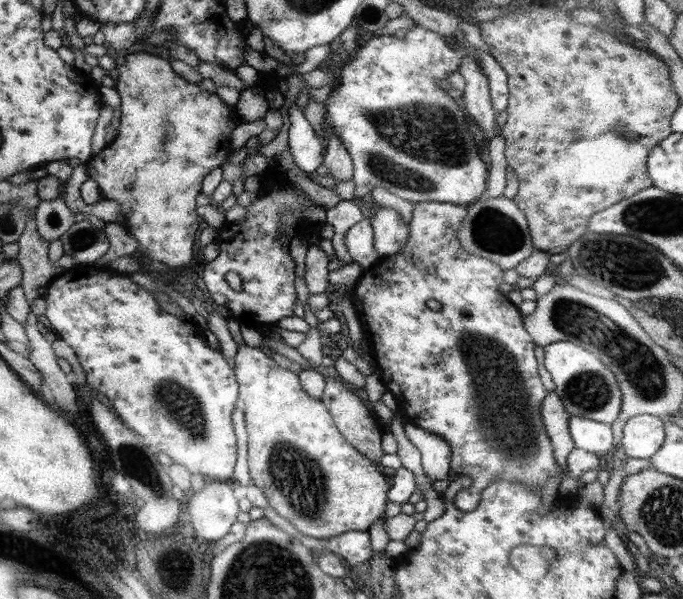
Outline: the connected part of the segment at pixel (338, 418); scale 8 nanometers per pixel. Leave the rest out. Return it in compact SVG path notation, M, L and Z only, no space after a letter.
M324 378L323 394L321 395L323 406L333 419L333 424L342 438L359 454L373 463L379 463L381 456L381 437L385 434L383 426L379 423L379 418L372 410L365 408L363 402L353 393L353 390L340 380Z

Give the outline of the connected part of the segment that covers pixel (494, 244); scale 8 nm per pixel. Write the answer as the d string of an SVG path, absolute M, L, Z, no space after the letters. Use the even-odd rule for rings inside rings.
M481 196L466 206L466 212L461 225L455 231L455 236L459 246L467 254L489 259L504 271L514 268L521 259L527 258L533 252L526 218L513 200L503 196L497 198Z

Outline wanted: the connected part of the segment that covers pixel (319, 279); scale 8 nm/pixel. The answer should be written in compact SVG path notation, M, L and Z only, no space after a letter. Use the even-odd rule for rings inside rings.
M309 245L304 257L303 275L309 295L321 294L327 288L329 259L317 245Z

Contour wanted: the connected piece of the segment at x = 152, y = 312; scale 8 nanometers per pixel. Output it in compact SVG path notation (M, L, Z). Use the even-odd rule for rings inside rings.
M76 266L53 278L47 285L47 293L44 294L46 311L45 318L49 321L51 329L57 338L66 342L73 350L80 366L85 372L86 385L91 390L97 390L108 398L112 404L112 411L118 418L143 440L147 440L151 446L155 446L159 452L166 454L173 463L180 464L190 474L199 474L208 480L217 482L230 482L235 464L236 437L231 424L231 412L234 409L235 400L238 398L238 382L231 368L226 364L224 356L220 351L211 350L205 344L203 332L197 328L198 319L188 318L179 320L171 316L167 310L161 312L161 298L144 290L139 285L129 280L128 276L97 266Z

